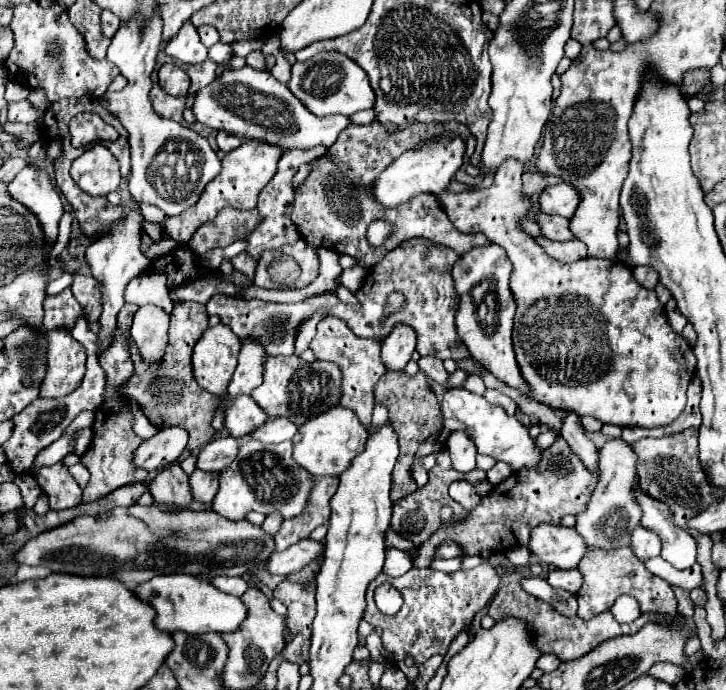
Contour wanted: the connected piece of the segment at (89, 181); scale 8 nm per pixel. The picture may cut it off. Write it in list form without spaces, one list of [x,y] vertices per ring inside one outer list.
[[[96,143],[88,151],[84,151],[76,161],[72,161],[70,175],[82,191],[86,191],[94,197],[116,191],[118,183],[122,179],[118,161],[100,143]]]

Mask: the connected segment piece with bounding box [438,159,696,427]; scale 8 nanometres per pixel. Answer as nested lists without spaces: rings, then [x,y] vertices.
[[[508,159],[496,171],[494,183],[488,189],[464,191],[464,193],[448,193],[448,191],[444,191],[444,193],[440,193],[438,201],[440,201],[440,205],[444,205],[444,211],[446,211],[448,219],[454,223],[454,227],[460,233],[484,233],[490,241],[502,245],[506,249],[510,261],[514,263],[514,273],[512,273],[512,279],[510,279],[510,288],[514,299],[516,299],[516,317],[514,317],[512,339],[514,339],[514,353],[516,353],[518,367],[522,371],[524,381],[528,383],[528,397],[534,399],[534,401],[540,401],[544,405],[556,407],[556,409],[566,409],[566,411],[570,409],[574,413],[578,413],[580,417],[590,415],[590,417],[596,417],[602,423],[612,423],[612,425],[620,425],[620,427],[662,427],[662,425],[670,425],[684,411],[686,387],[692,381],[694,371],[696,371],[696,357],[692,353],[692,347],[688,345],[688,341],[682,335],[672,331],[672,327],[668,325],[664,307],[656,299],[656,293],[644,289],[642,285],[638,285],[632,279],[632,271],[628,267],[624,267],[618,259],[608,261],[608,259],[590,259],[590,257],[586,257],[586,259],[580,259],[576,263],[560,263],[554,257],[548,257],[548,253],[544,253],[544,249],[536,243],[536,239],[530,233],[526,233],[524,227],[522,227],[522,219],[528,215],[530,207],[534,205],[532,197],[524,197],[522,181],[520,181],[522,171],[524,171],[524,165],[520,165],[518,161]]]

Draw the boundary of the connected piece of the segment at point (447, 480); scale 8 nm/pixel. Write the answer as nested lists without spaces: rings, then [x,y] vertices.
[[[444,447],[444,449],[438,453],[438,463],[436,463],[434,469],[430,471],[430,479],[428,479],[426,487],[422,487],[420,491],[414,491],[414,493],[410,493],[410,495],[406,495],[406,497],[402,497],[402,499],[398,499],[398,501],[394,503],[394,509],[392,509],[392,527],[396,529],[396,533],[398,533],[400,537],[404,537],[404,539],[408,539],[408,541],[412,541],[414,545],[420,547],[424,541],[428,541],[428,537],[432,537],[432,533],[436,533],[436,529],[442,527],[442,521],[440,521],[440,515],[438,515],[438,511],[440,511],[442,505],[450,505],[450,507],[454,509],[454,517],[456,517],[456,519],[466,517],[468,511],[466,511],[464,507],[460,507],[460,505],[458,505],[454,499],[450,499],[450,495],[448,495],[448,485],[450,485],[452,481],[456,481],[456,479],[466,479],[466,481],[470,481],[472,485],[476,485],[478,481],[484,481],[484,479],[486,479],[486,473],[480,471],[480,469],[474,469],[472,473],[466,473],[466,475],[454,471],[452,465],[450,465],[448,449]]]

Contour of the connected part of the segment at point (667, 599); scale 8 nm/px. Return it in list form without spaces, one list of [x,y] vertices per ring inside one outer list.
[[[628,547],[620,549],[598,549],[590,551],[582,563],[580,563],[580,573],[584,577],[584,585],[578,591],[578,617],[582,619],[592,619],[594,615],[602,611],[610,611],[612,603],[620,593],[634,595],[636,601],[640,603],[642,611],[676,611],[676,595],[672,591],[672,585],[656,575],[652,575]]]

